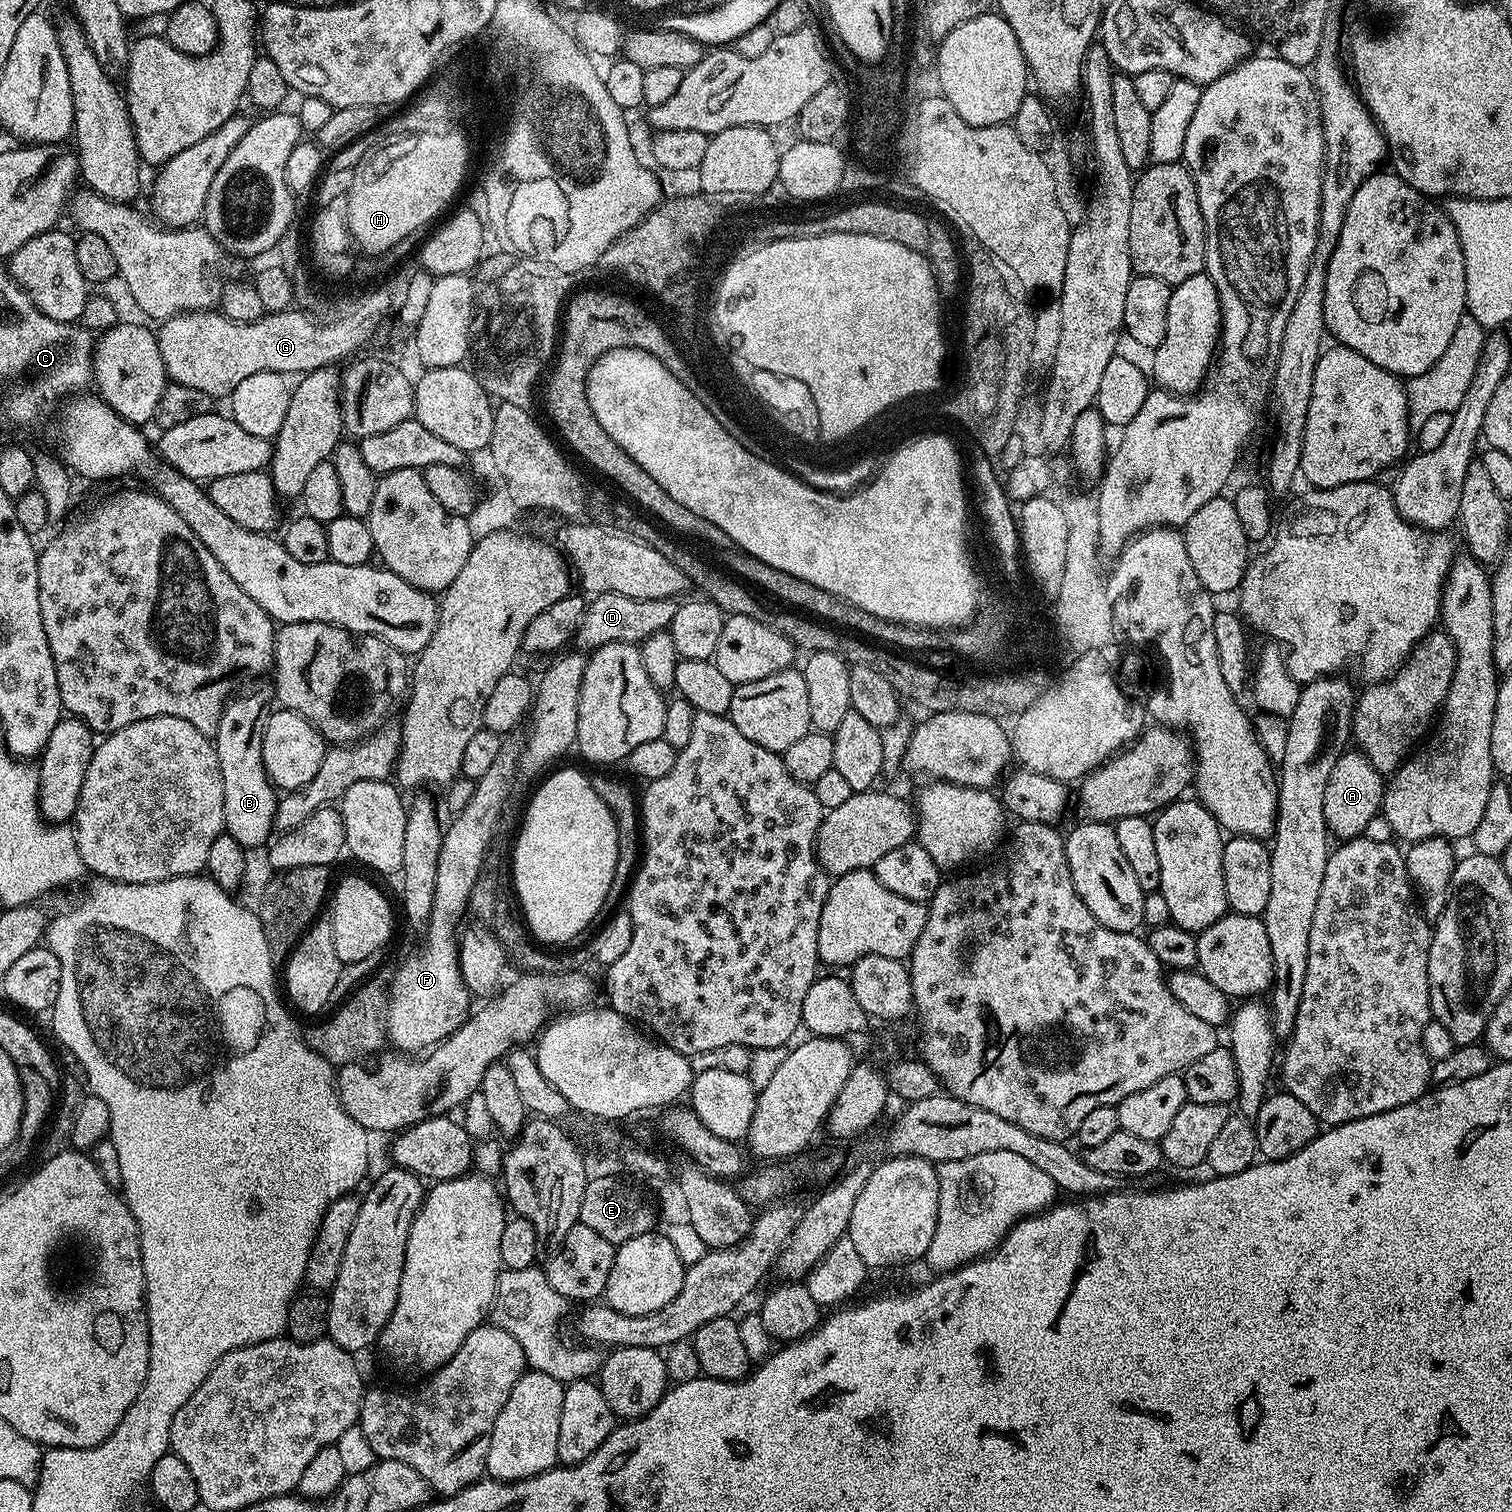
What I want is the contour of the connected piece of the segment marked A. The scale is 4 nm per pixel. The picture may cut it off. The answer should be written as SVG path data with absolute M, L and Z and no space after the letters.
M1345 750L1340 753L1334 770L1330 770L1330 782L1326 782L1326 826L1337 841L1355 840L1369 831L1368 823L1381 815L1384 807L1385 777L1359 750Z

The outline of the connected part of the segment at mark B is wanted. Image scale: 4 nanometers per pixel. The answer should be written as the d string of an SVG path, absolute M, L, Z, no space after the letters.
M260 688L257 692L237 695L224 705L219 724L214 728L214 743L218 766L222 766L224 791L224 832L232 835L245 850L263 849L269 843L276 822L277 789L274 787L262 760L262 738L270 712L270 692Z

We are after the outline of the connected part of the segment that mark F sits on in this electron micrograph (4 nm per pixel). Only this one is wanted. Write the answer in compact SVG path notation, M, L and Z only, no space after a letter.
M508 734L501 739L498 758L494 758L490 770L486 770L482 778L475 780L474 798L470 798L466 810L451 817L452 825L444 828L442 854L438 854L438 882L434 882L432 913L427 928L422 932L424 945L390 980L386 1036L390 1044L396 1047L393 1049L401 1053L420 1054L435 1048L450 1034L454 1034L454 1030L461 1028L470 1015L474 997L460 969L460 919L464 912L469 911L470 894L482 879L483 872L480 871L484 868L484 855L492 844L496 827L500 824L500 815L508 804L508 795L512 792L512 775L517 775L518 757L524 742L525 737L520 734Z

